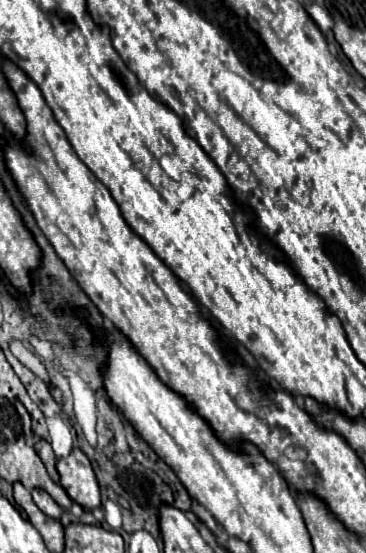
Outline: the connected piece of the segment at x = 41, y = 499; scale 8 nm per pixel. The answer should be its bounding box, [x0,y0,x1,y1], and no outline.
[32,489,62,519]

